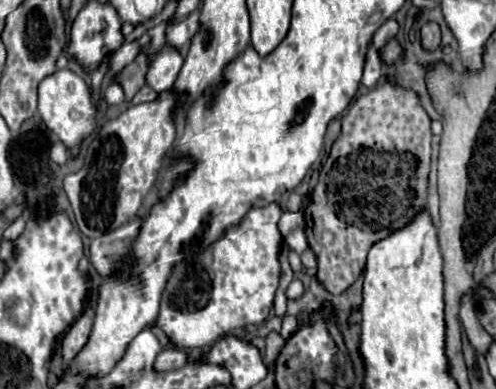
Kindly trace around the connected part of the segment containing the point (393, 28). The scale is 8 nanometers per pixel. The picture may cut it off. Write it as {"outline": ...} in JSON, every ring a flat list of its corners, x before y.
{"outline":[[389,18,379,30,377,30,377,34,373,36,373,42,371,42,371,50,379,50,381,46,385,46,395,34,399,32,399,22,395,20,395,18]]}

